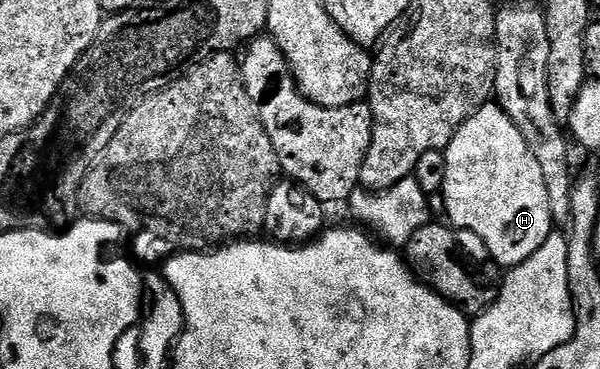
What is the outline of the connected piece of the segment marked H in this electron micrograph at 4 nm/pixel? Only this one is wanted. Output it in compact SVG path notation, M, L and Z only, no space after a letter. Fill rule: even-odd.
M488 101L469 116L445 149L442 199L450 222L460 232L472 231L503 269L524 263L553 234L541 165L537 165L537 157L533 157L521 129L495 101Z

